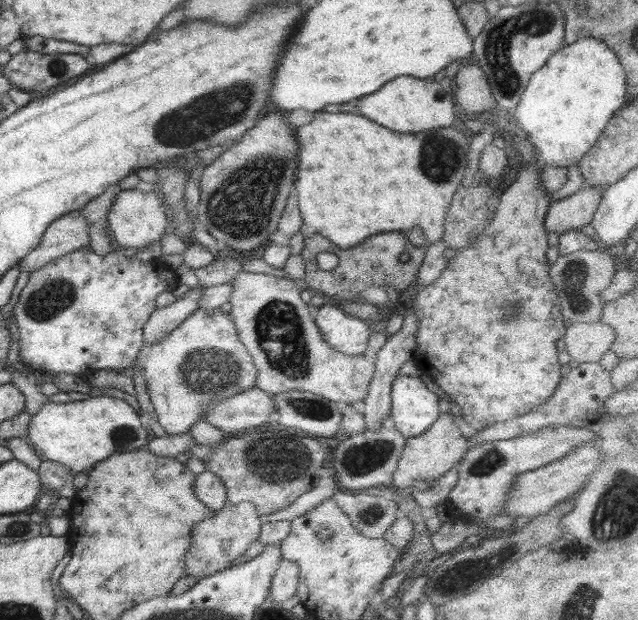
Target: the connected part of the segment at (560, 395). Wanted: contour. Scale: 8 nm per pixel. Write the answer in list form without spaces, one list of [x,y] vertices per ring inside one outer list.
[[[599,362],[579,363],[576,368],[572,368],[568,374],[560,379],[554,394],[544,405],[536,407],[526,415],[486,426],[482,430],[478,430],[476,436],[468,437],[467,441],[471,447],[486,441],[514,438],[522,432],[538,432],[541,428],[552,425],[588,427],[591,423],[596,422],[596,419],[601,418],[602,407],[614,392],[615,388],[612,379],[610,379],[610,372],[604,370]]]

